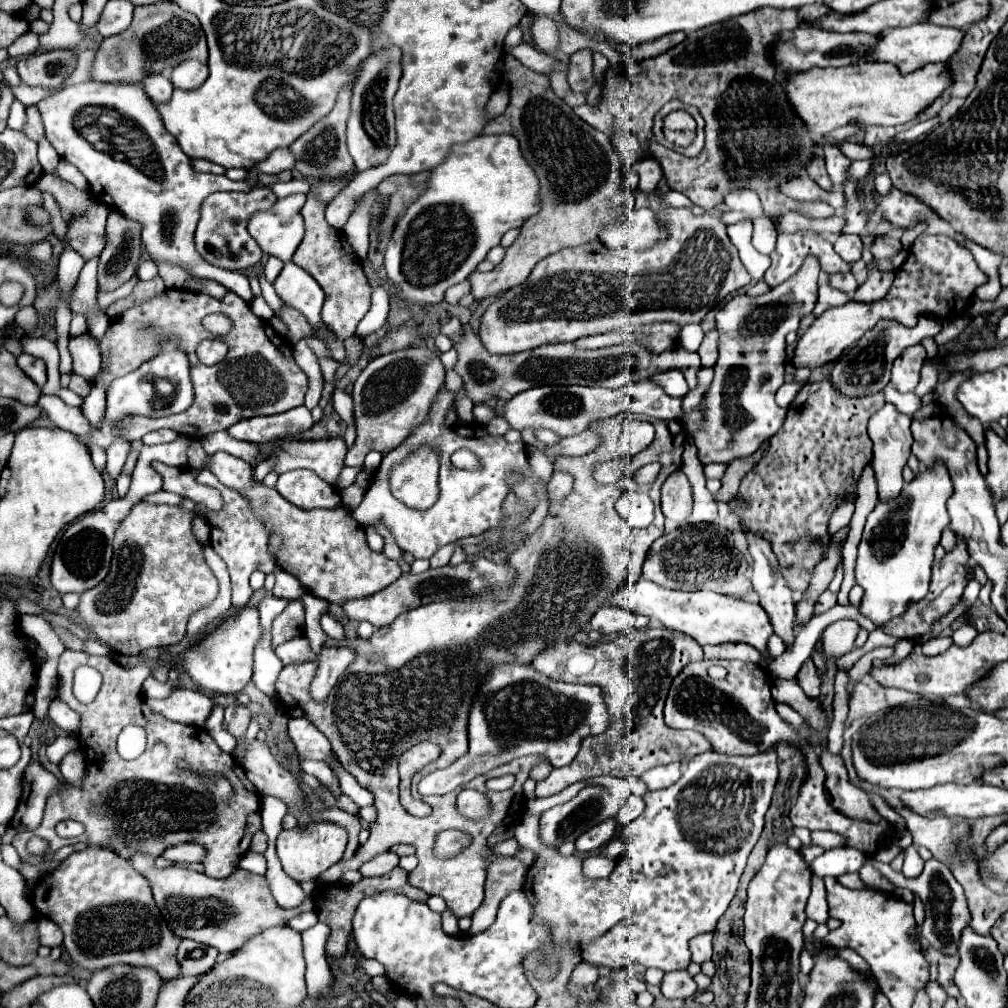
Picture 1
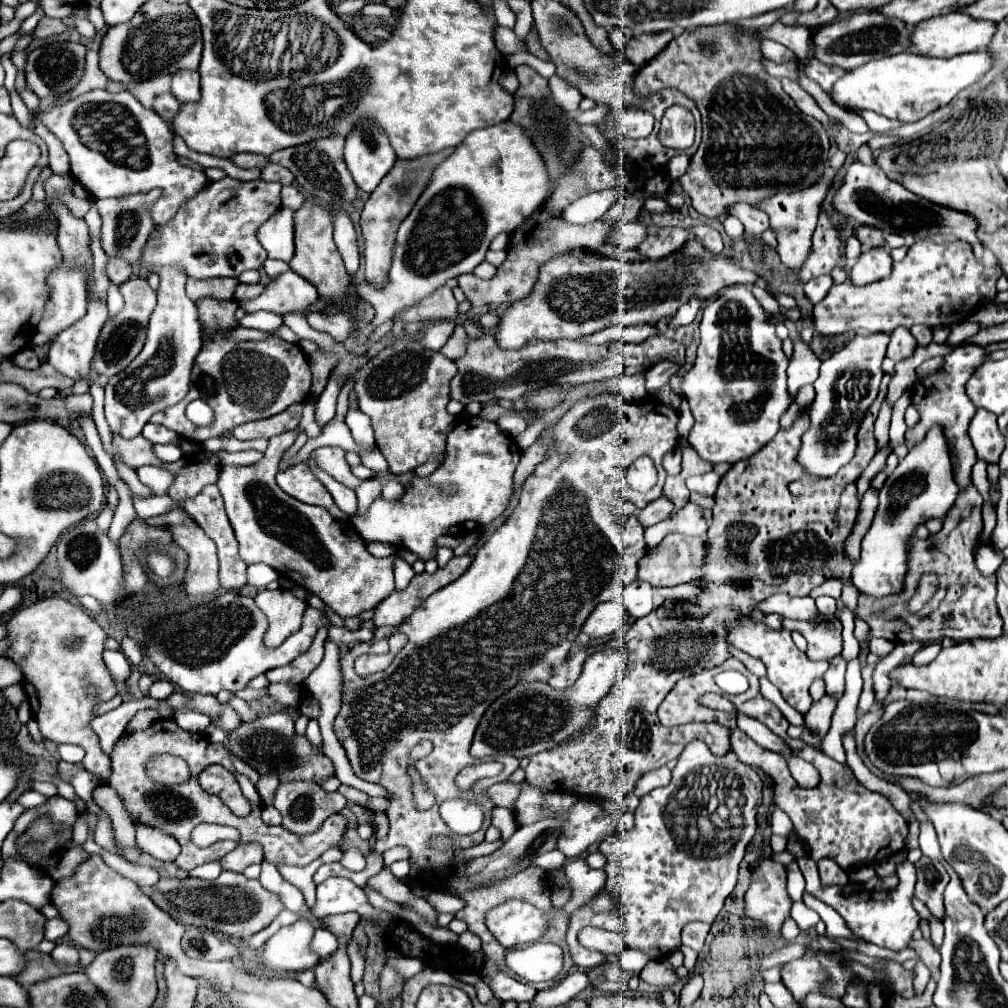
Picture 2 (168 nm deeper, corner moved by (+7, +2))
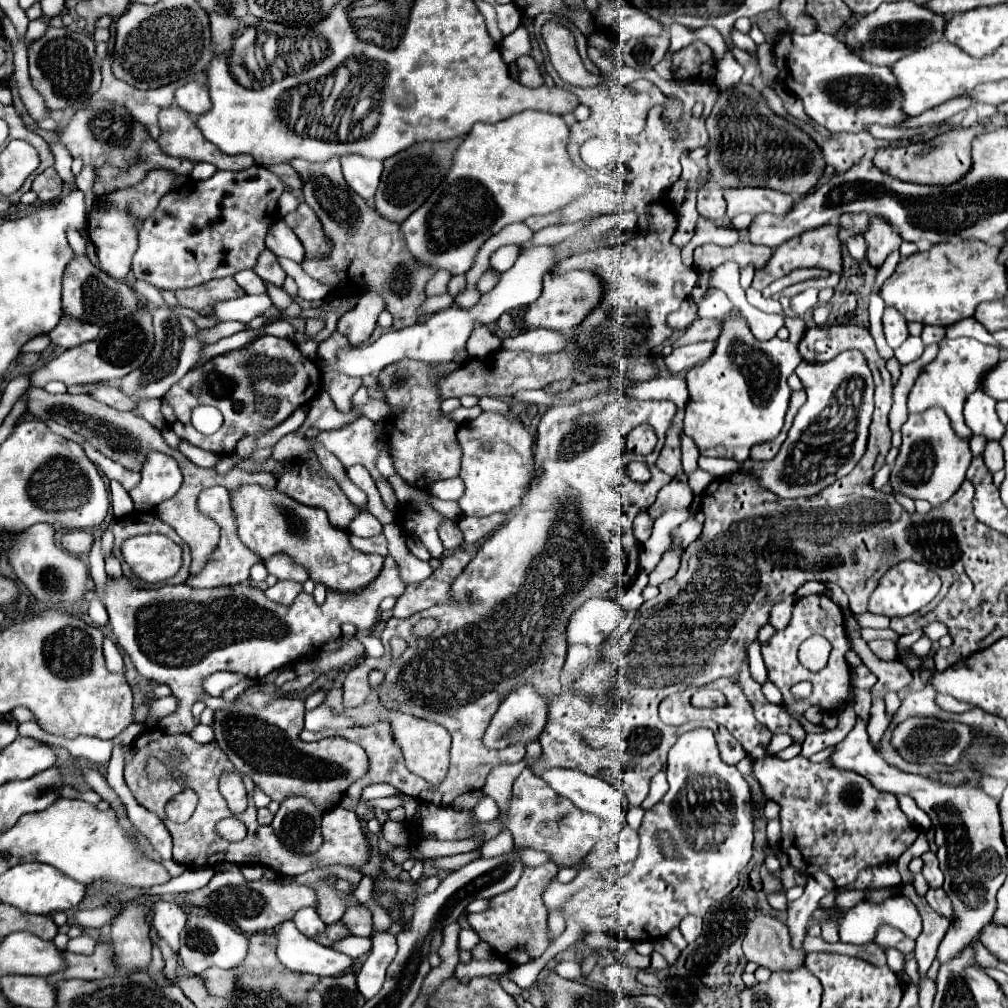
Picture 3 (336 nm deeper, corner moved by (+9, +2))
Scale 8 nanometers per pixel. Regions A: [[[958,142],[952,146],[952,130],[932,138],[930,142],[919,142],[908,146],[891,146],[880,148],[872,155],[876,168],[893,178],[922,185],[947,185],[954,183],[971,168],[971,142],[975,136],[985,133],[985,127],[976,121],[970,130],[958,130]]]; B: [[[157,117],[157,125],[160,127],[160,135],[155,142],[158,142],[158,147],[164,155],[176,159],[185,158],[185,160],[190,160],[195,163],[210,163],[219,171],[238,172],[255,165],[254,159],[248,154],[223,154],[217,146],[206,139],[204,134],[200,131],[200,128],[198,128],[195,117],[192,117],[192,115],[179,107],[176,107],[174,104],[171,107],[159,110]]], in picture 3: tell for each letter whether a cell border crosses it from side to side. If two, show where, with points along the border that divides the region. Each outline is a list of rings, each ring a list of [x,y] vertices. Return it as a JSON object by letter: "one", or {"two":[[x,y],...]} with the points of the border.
{"A":"one","B":"one"}

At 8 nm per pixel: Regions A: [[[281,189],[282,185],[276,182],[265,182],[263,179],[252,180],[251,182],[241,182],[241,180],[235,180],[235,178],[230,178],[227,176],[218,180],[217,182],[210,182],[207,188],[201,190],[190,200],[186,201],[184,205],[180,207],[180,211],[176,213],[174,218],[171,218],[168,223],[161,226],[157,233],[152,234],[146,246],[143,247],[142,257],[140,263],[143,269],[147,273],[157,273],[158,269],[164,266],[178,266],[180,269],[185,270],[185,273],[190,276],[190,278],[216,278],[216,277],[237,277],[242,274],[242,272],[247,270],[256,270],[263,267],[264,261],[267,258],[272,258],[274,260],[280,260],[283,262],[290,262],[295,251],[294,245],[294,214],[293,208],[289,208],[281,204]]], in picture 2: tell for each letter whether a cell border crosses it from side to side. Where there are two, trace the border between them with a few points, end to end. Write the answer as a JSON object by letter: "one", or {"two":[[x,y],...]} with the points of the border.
{"A":{"two":[[282,205],[255,232],[256,239],[268,257]]}}

